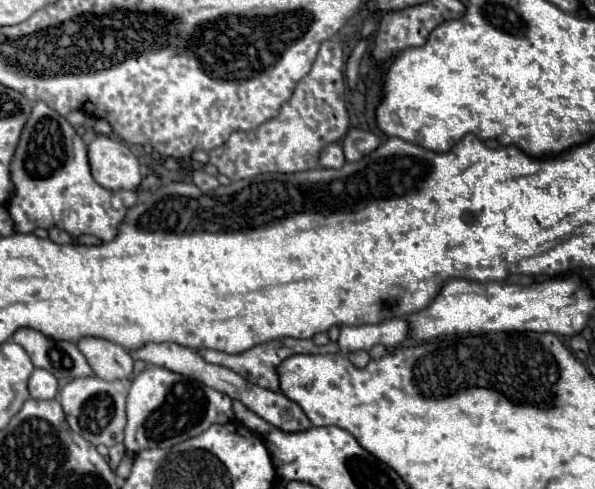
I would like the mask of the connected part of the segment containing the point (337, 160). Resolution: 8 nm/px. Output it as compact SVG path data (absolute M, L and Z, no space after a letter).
M338 143L326 145L326 149L322 149L320 159L318 159L318 165L324 167L324 169L340 169L344 163L346 163L344 151L342 151L342 147Z

